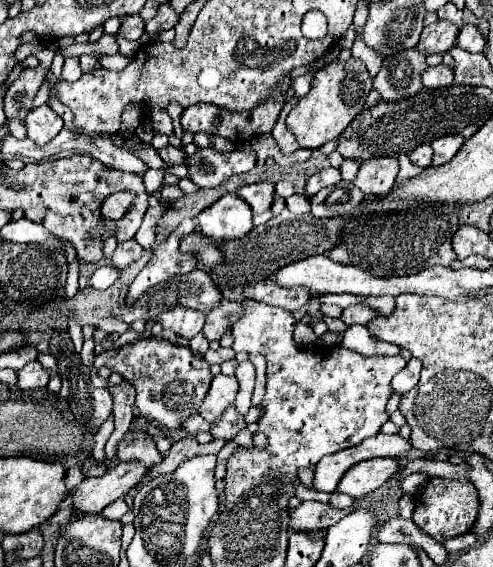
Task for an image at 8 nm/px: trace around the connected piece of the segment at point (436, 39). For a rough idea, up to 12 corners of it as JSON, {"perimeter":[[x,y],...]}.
{"perimeter":[[436,21],[424,27],[418,49],[446,53],[460,27]]}

